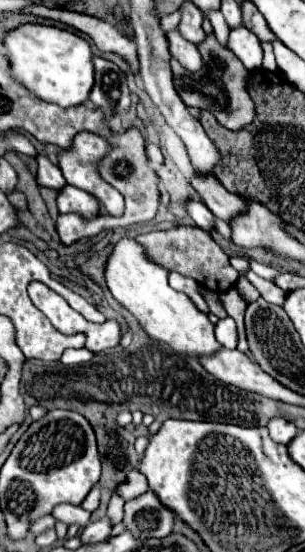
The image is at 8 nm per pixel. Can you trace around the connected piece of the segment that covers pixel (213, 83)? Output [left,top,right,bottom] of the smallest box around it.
[171,33,255,129]

